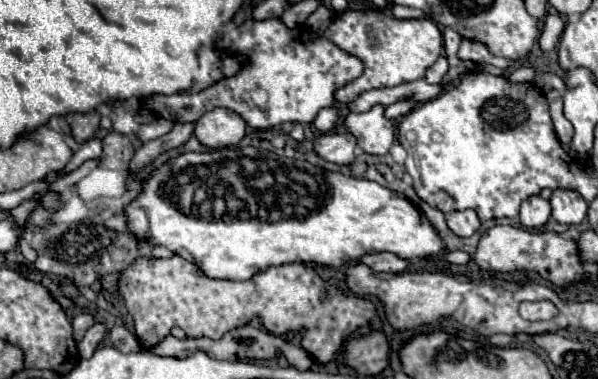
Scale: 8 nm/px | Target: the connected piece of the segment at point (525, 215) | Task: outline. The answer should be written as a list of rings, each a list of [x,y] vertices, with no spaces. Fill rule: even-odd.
[[[532,196],[522,202],[520,208],[520,222],[526,228],[542,228],[550,218],[550,202],[542,196]]]

